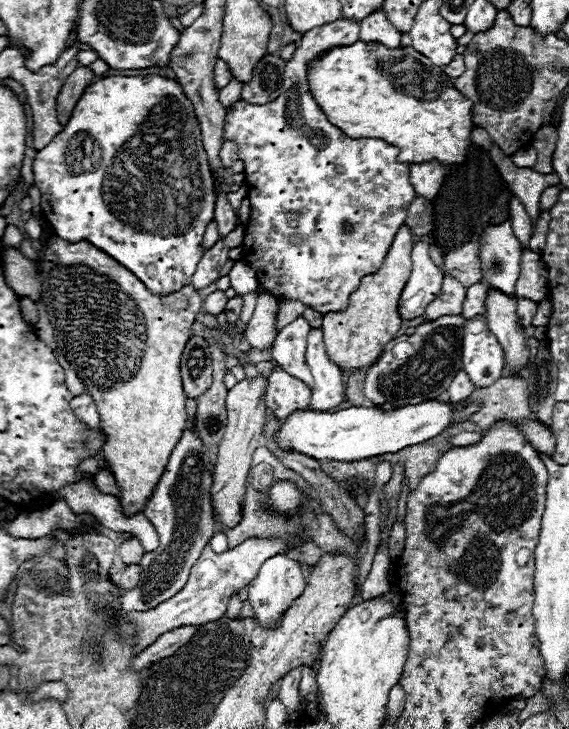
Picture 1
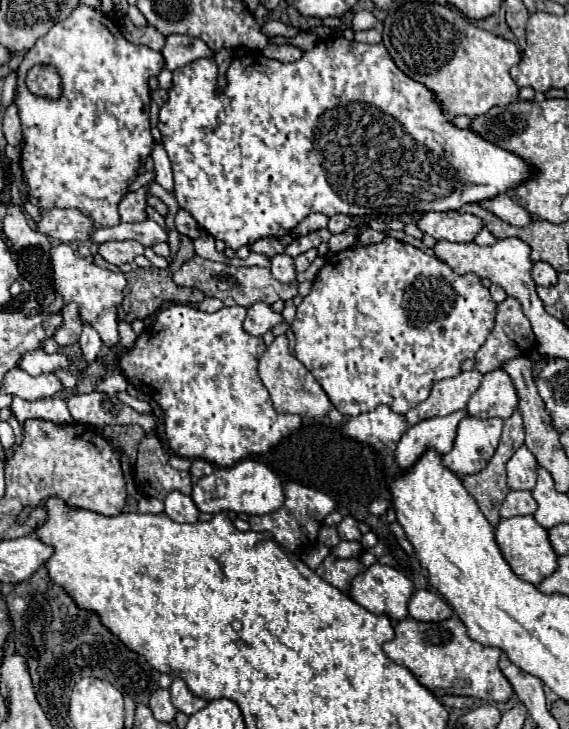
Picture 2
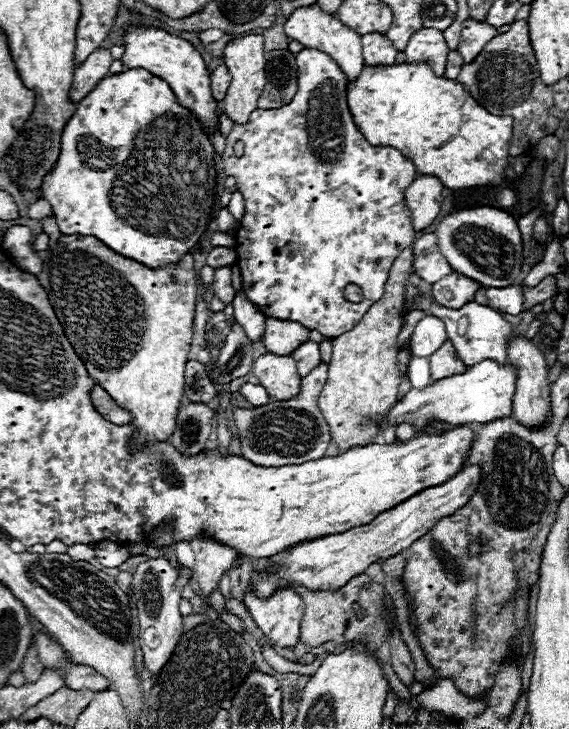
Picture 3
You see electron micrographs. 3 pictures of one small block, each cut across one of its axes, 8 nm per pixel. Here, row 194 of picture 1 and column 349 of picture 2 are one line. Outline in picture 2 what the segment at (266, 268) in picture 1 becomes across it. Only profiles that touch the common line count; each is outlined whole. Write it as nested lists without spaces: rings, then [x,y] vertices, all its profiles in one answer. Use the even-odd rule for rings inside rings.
[[[386,238],[380,244],[372,244],[372,246],[356,246],[356,248],[348,248],[342,250],[338,254],[334,254],[330,260],[326,260],[326,264],[322,266],[322,270],[318,272],[310,294],[302,300],[302,304],[298,306],[296,318],[292,322],[294,334],[296,334],[296,358],[314,374],[314,378],[320,382],[320,386],[324,388],[324,392],[328,394],[330,402],[334,404],[334,408],[346,416],[358,416],[364,414],[368,410],[374,410],[380,404],[390,406],[394,412],[406,414],[410,408],[418,406],[420,402],[424,402],[430,394],[430,388],[444,380],[444,378],[452,378],[460,374],[460,366],[464,360],[472,360],[474,354],[478,352],[478,348],[486,342],[488,334],[494,328],[494,314],[496,314],[496,304],[490,298],[488,288],[484,288],[480,284],[480,278],[474,274],[466,274],[460,276],[456,272],[452,272],[452,268],[448,268],[448,264],[440,262],[434,256],[424,254],[420,248],[414,248],[410,244],[404,244],[396,238]]]

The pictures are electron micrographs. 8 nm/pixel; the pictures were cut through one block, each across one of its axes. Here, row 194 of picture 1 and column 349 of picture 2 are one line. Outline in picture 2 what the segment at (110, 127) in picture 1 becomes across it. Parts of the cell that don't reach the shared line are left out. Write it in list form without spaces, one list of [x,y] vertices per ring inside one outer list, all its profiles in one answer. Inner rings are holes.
[[[328,38],[326,42],[318,42],[312,50],[304,52],[300,60],[296,62],[278,62],[272,58],[266,58],[260,52],[250,52],[244,58],[232,60],[228,72],[226,72],[226,88],[218,90],[218,68],[214,58],[200,58],[190,62],[184,68],[178,68],[174,74],[174,86],[168,92],[168,102],[160,110],[158,128],[164,138],[164,148],[168,152],[168,158],[172,162],[174,172],[174,194],[180,204],[180,208],[186,208],[192,212],[196,222],[212,234],[216,240],[224,240],[228,248],[238,250],[242,246],[254,244],[258,238],[282,238],[292,228],[296,228],[306,216],[320,212],[326,216],[334,214],[346,214],[346,216],[400,216],[400,214],[412,214],[412,212],[440,212],[440,210],[458,210],[462,204],[468,202],[480,202],[488,196],[504,194],[514,190],[520,182],[528,180],[532,174],[532,166],[526,160],[520,160],[516,154],[496,148],[496,144],[488,144],[486,140],[480,140],[472,130],[458,130],[452,126],[442,110],[440,104],[436,104],[432,92],[424,88],[422,84],[408,78],[392,60],[388,50],[382,44],[362,44],[362,42],[348,42],[346,38]]]

